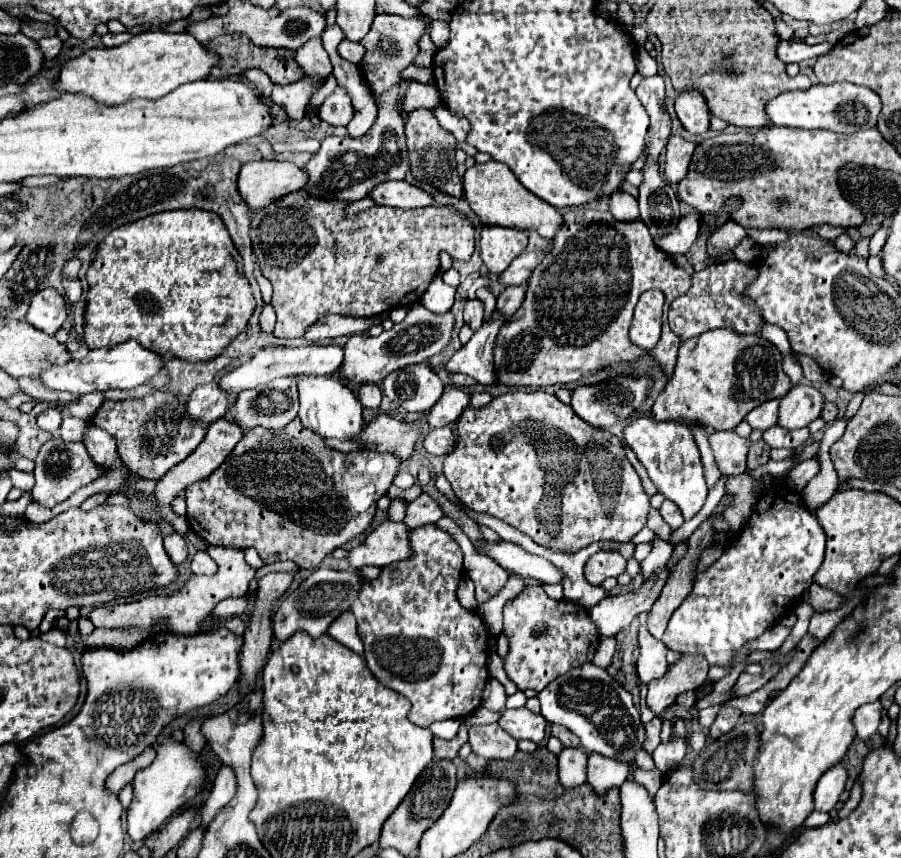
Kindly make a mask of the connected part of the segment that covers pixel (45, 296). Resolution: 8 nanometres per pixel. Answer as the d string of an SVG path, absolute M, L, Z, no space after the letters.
M42 289L38 291L32 301L30 301L30 309L28 309L28 323L34 325L36 329L54 335L62 323L66 321L66 301L64 297L56 291L56 289Z

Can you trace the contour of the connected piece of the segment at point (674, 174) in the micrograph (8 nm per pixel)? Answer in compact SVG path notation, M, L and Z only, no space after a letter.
M672 135L666 145L666 163L664 163L664 175L670 183L680 183L688 171L690 157L694 153L696 145L686 141L680 135Z

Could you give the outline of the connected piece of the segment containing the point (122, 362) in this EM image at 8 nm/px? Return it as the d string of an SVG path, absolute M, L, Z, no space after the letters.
M128 339L122 345L110 349L92 349L82 359L72 359L68 365L56 365L40 373L42 383L46 389L56 391L70 391L74 395L84 395L90 391L108 391L108 389L134 389L138 385L148 383L164 369L164 357L154 353L136 341Z

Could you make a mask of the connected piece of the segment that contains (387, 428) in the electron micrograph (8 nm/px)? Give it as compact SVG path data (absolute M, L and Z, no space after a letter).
M380 413L370 425L364 427L364 433L360 433L360 441L364 441L366 449L370 449L370 451L380 449L380 451L396 453L400 457L400 463L404 463L412 457L418 437L422 437L422 425L426 425L426 421L424 423L420 419L418 421L402 421L402 419L394 419L394 417Z

